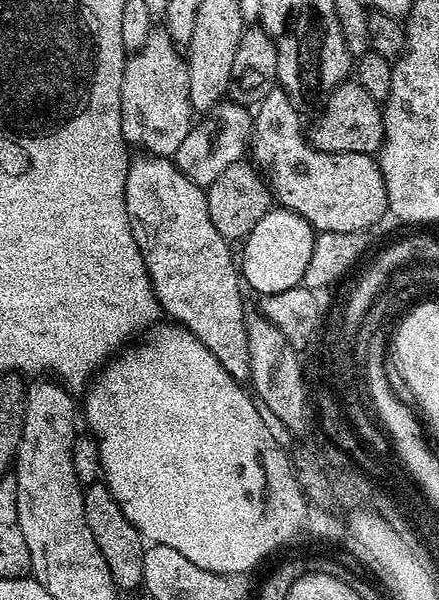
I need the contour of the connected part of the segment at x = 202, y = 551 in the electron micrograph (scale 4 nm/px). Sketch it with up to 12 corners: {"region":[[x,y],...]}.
{"region":[[158,322],[85,389],[151,545],[234,578],[296,531],[291,454]]}

